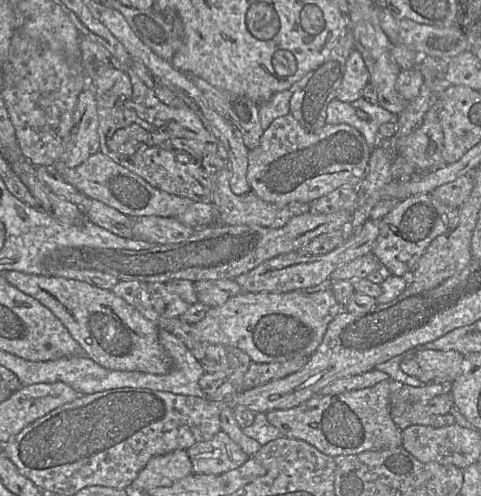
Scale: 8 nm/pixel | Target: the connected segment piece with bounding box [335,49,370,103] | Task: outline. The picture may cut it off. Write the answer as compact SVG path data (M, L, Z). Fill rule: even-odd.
M354 49L346 61L345 73L335 99L351 103L363 97L364 88L369 82L365 62L359 51Z

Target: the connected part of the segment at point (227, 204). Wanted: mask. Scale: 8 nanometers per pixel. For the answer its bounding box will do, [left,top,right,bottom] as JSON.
[212,167,310,228]

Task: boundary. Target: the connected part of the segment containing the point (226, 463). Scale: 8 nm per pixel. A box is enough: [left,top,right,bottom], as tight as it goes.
[187,430,249,474]

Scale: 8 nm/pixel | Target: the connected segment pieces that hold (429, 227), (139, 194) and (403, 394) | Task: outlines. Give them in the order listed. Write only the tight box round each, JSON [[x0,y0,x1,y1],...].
[[371,194,457,277],[61,152,194,217],[390,381,455,429]]

